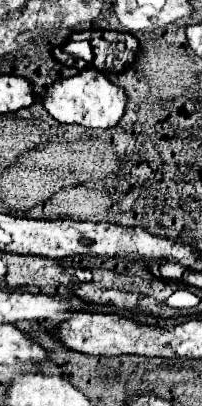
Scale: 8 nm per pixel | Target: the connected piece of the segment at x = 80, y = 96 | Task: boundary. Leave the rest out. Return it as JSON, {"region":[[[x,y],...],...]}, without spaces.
{"region":[[[89,67],[83,69],[81,73],[69,77],[69,79],[61,79],[55,83],[55,87],[51,87],[43,97],[43,105],[45,109],[61,123],[75,123],[75,125],[83,125],[83,127],[91,127],[91,129],[111,129],[115,127],[127,107],[127,93],[123,87],[113,85],[103,73],[99,73],[97,69]]]}

